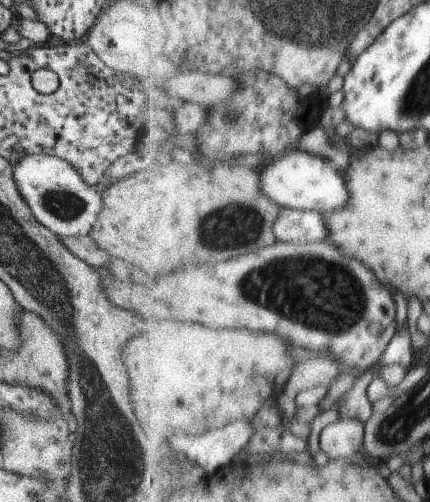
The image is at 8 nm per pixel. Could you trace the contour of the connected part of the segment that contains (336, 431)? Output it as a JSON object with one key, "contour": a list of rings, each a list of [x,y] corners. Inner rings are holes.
{"contour":[[[339,418],[321,433],[321,449],[330,459],[351,459],[364,452],[367,424],[361,419]]]}

